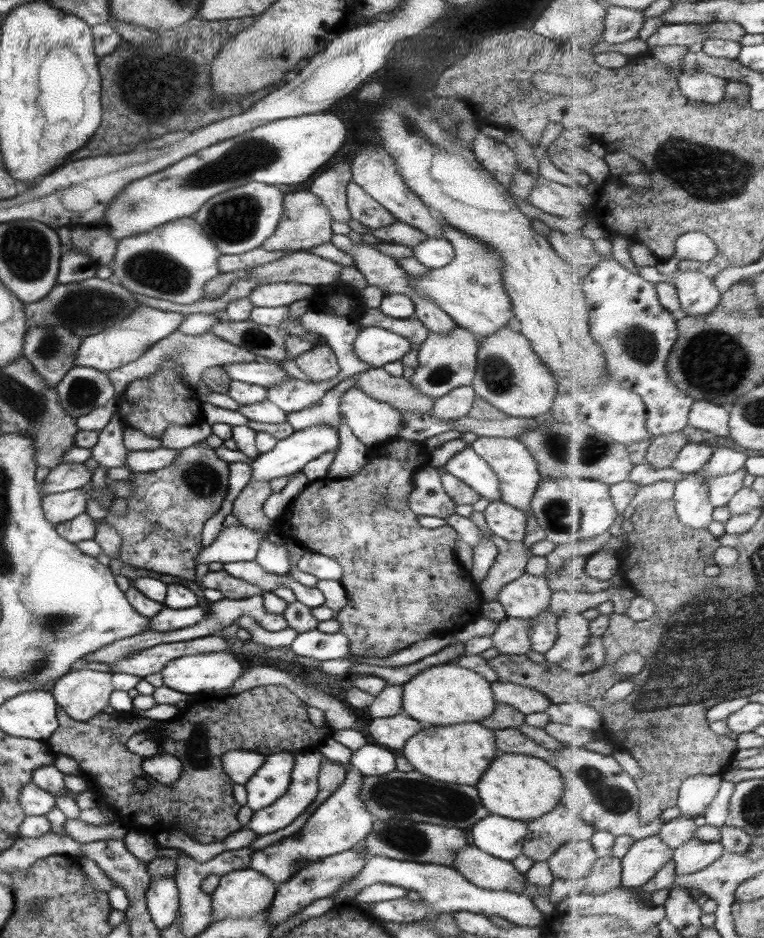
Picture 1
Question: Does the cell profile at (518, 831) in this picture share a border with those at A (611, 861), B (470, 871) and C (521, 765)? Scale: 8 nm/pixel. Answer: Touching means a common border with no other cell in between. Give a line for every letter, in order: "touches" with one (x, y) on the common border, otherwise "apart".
A: apart
B: touches (490, 854)
C: touches (507, 817)

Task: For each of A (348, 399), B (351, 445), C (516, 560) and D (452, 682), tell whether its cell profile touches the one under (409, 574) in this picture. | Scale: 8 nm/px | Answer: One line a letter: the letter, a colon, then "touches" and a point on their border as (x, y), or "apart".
A: touches (382, 443)
B: touches (350, 475)
C: touches (479, 594)
D: apart

